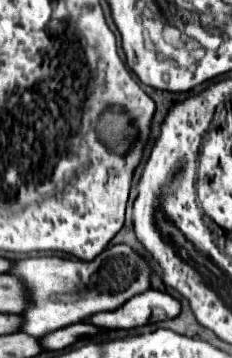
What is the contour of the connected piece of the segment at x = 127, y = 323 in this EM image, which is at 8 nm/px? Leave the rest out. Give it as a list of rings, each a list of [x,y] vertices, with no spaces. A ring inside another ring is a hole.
[[[146,290],[146,292],[130,298],[120,308],[110,310],[110,312],[92,314],[92,316],[84,318],[82,322],[98,326],[98,328],[108,328],[108,330],[116,330],[116,328],[128,330],[128,328],[144,326],[148,322],[168,320],[178,314],[180,314],[178,300],[174,300],[172,296],[158,292],[158,290]]]

